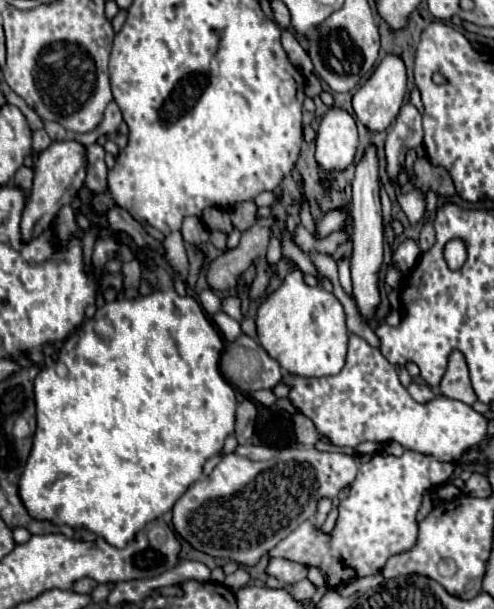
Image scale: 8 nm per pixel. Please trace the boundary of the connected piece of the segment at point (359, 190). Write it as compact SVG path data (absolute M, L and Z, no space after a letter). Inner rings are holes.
M371 146L365 158L357 164L355 180L353 180L353 256L351 256L351 278L353 278L353 294L357 308L363 318L369 318L379 304L379 270L383 264L383 228L381 228L381 202L379 202L379 174L377 174L377 156L375 146Z

